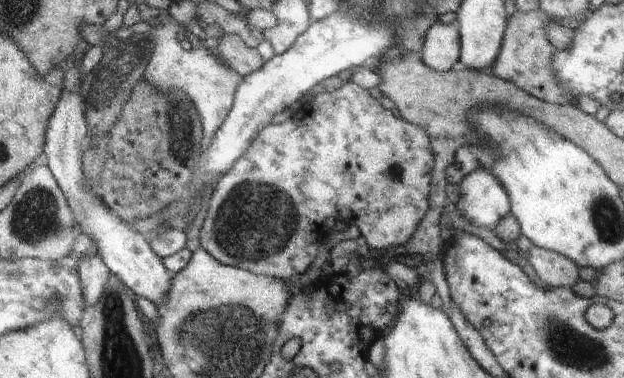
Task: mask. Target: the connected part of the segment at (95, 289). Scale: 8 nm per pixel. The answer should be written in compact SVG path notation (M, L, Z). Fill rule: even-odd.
M99 254L80 259L76 269L80 278L84 308L91 311L103 294L111 270Z

